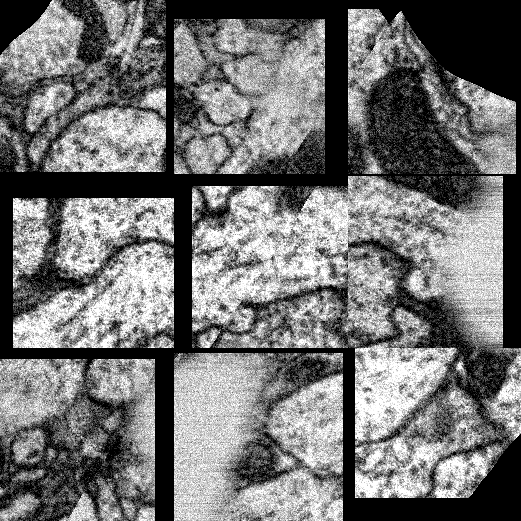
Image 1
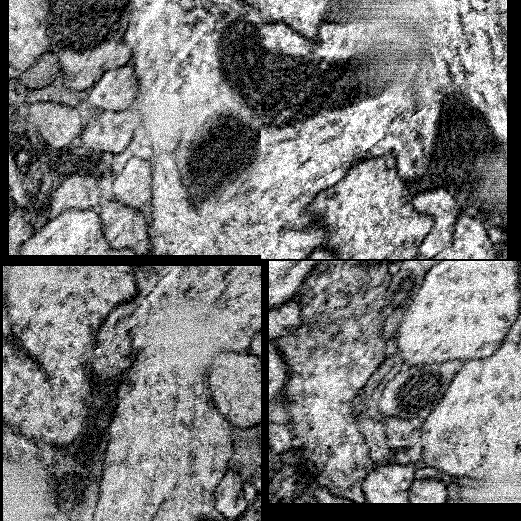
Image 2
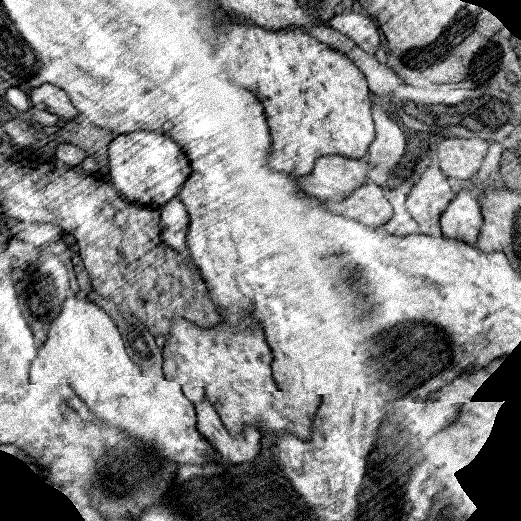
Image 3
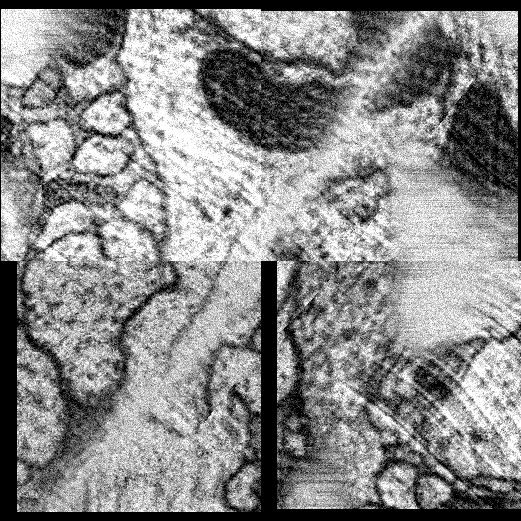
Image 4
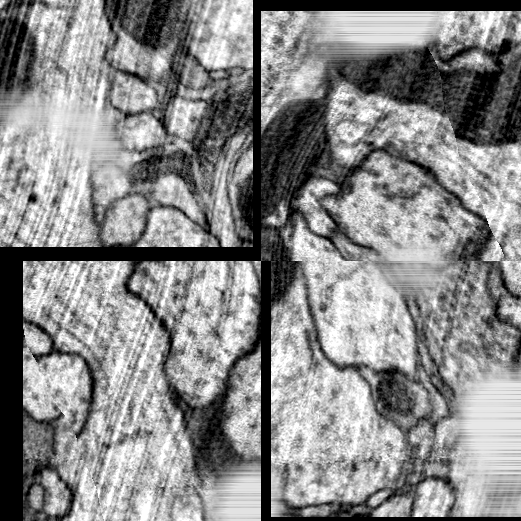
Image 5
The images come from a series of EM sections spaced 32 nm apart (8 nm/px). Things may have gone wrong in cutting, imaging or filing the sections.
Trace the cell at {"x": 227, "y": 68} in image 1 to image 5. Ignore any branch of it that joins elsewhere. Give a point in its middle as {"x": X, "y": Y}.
{"x": 129, "y": 94}

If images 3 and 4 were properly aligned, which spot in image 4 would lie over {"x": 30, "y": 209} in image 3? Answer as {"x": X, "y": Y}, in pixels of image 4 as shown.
{"x": 370, "y": 446}

